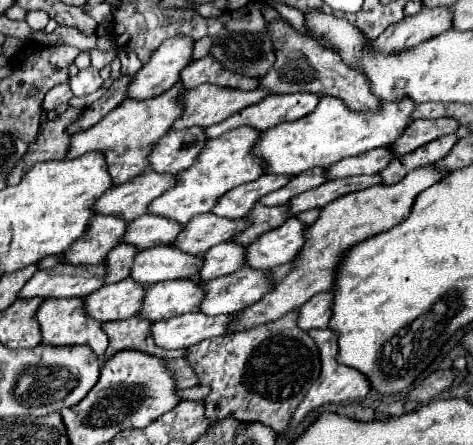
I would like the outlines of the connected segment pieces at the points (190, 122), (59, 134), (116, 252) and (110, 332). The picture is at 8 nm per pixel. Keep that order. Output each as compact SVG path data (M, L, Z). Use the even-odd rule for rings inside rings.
M201 84L197 88L191 88L183 94L183 116L173 124L175 130L189 128L189 126L213 126L221 120L229 118L231 114L263 100L271 92L263 88L255 90L237 90L237 88L217 88L213 84Z
M67 108L67 112L63 112L55 122L47 122L43 126L43 130L39 130L37 142L29 146L27 154L23 156L23 160L19 160L19 164L13 168L13 172L9 174L9 184L19 184L21 176L33 168L35 162L45 162L45 160L65 160L69 146L71 146L71 134L69 134L69 126L71 122L79 120L83 108Z
M119 244L115 246L109 254L107 254L107 282L105 284L113 284L113 282L119 282L123 278L127 278L131 274L131 264L135 260L135 254L139 250L137 248L131 248L131 244Z
M139 314L133 318L127 318L127 320L105 322L103 330L109 336L109 348L105 352L105 358L111 358L119 350L141 350L141 352L161 356L167 360L187 356L187 350L157 348L155 340L151 340L151 320L147 320Z

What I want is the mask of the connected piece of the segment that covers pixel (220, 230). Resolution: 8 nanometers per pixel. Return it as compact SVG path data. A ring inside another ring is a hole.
M209 212L203 216L195 216L173 244L187 254L203 254L207 252L207 248L213 248L215 244L233 240L249 226L249 218L227 220Z

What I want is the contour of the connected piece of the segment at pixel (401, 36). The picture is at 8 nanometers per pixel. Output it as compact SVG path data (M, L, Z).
M423 6L421 12L407 16L399 20L399 24L393 24L391 28L387 28L379 38L373 40L373 44L387 52L407 50L449 28L451 28L451 8L449 6L437 6L437 8Z

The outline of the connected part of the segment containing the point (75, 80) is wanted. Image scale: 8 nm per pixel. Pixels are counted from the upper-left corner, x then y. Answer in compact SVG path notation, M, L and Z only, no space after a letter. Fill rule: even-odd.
M89 66L87 70L81 70L77 76L73 76L69 80L69 86L73 90L74 96L82 96L93 93L103 84L101 76L99 76L99 70Z

